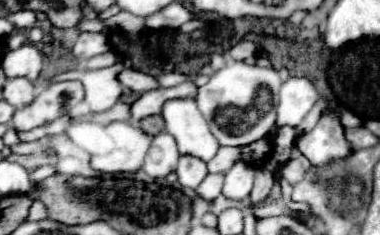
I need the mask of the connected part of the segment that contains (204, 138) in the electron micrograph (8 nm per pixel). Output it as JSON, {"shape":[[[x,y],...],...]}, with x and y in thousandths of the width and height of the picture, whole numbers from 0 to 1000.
{"shape":[[[447,426],[426,468],[437,519],[437,562],[453,570],[468,604],[468,647],[516,664],[537,689],[553,689],[579,613],[558,579],[547,519],[532,502],[511,426]]]}

